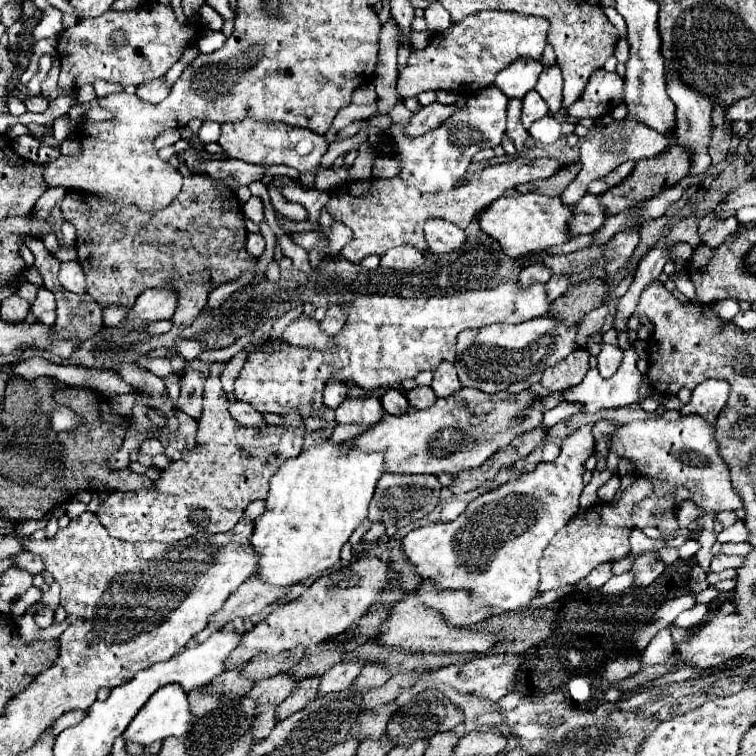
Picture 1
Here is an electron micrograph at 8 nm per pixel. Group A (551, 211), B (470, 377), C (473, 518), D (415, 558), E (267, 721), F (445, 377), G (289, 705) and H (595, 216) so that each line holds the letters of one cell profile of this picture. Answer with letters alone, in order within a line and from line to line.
A
B
C D
E
F
G
H

